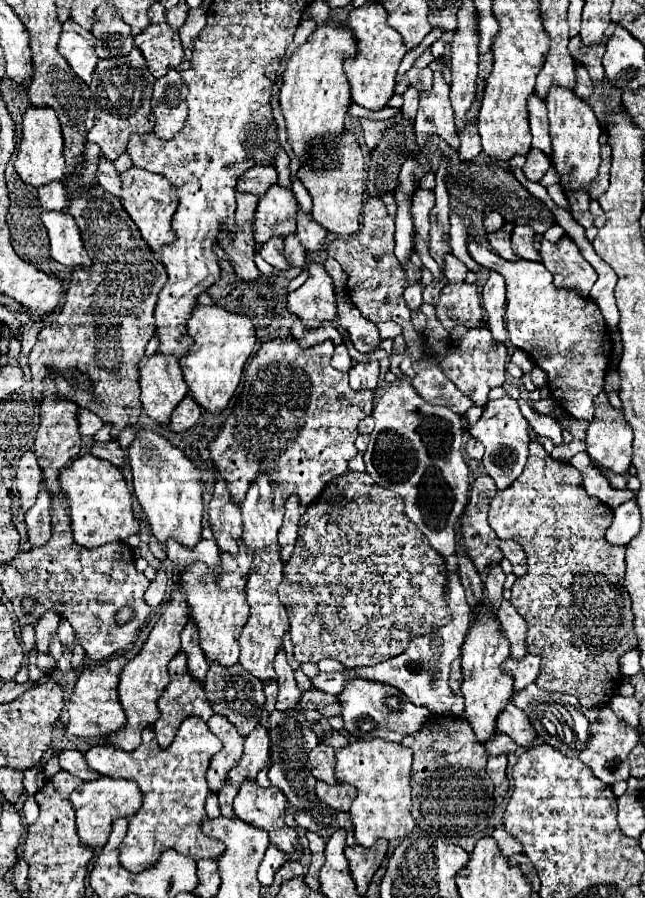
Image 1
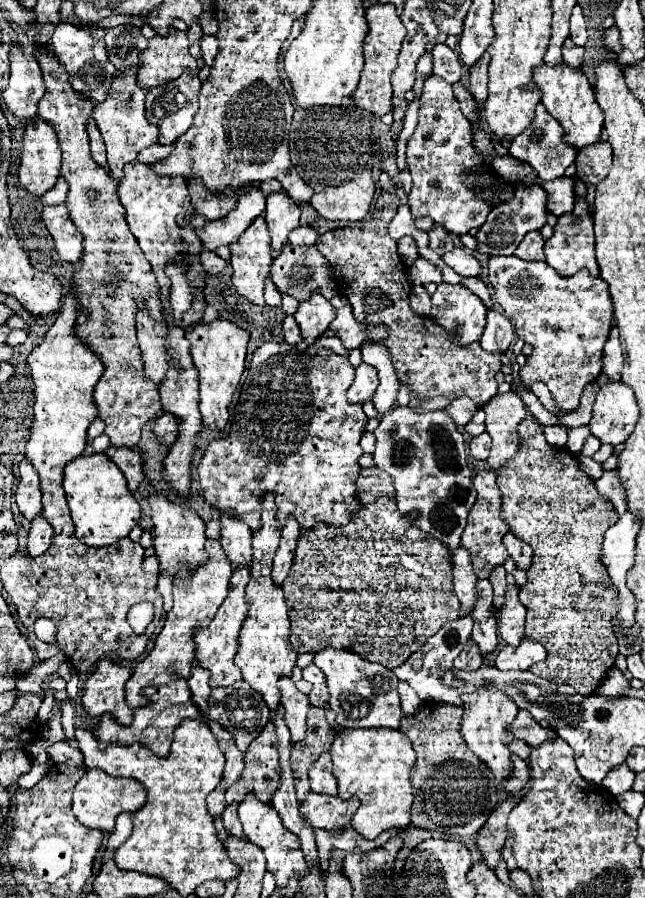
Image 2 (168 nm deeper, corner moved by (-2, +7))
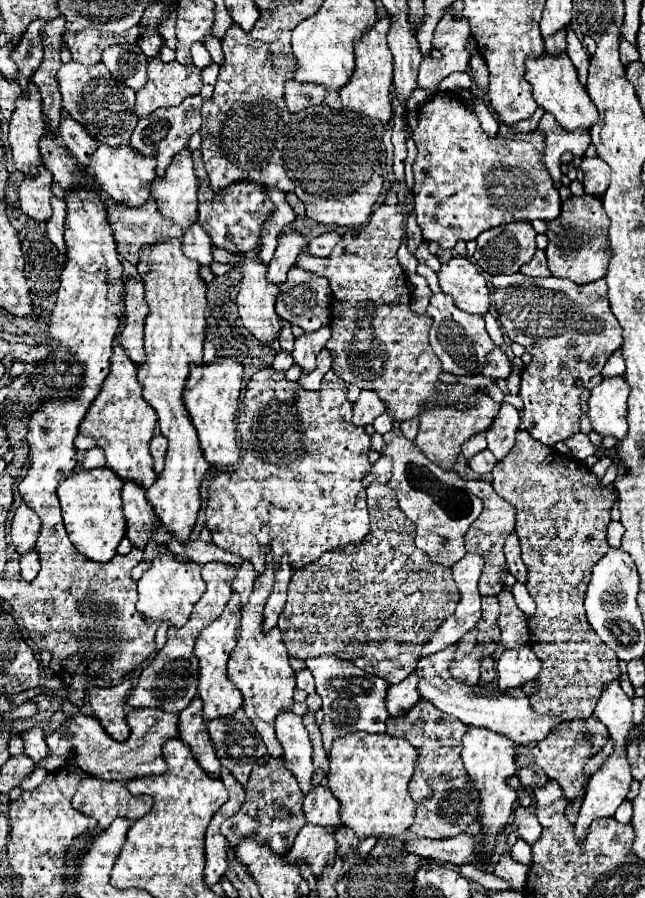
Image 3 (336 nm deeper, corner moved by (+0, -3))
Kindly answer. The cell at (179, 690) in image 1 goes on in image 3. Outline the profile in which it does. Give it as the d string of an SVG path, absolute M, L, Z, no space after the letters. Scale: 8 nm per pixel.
M132 709L128 713L130 737L124 743L110 739L99 721L74 713L64 721L64 733L72 737L72 757L74 765L84 773L104 779L104 781L128 781L136 777L162 775L166 771L166 761L162 757L162 745L168 739L178 737L178 715L166 713L162 709Z

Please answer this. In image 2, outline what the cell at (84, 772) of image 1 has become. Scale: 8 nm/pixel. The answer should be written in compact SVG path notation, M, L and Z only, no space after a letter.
M54 743L52 747L48 747L48 755L54 763L66 763L70 767L82 767L84 765L80 751L70 747L68 743Z

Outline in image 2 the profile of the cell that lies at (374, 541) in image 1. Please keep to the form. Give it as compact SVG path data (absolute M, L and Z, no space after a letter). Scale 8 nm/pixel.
M378 467L362 469L356 487L360 505L346 525L332 527L316 523L298 539L294 563L282 583L292 623L290 641L298 653L316 653L334 647L354 651L366 661L394 669L404 663L412 651L420 649L444 623L458 619L460 601L452 587L450 551L438 539L414 527L408 517L400 515L390 475L384 475Z

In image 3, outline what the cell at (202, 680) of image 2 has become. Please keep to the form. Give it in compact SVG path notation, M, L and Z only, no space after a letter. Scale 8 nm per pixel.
M194 697L194 701L178 715L178 733L180 733L180 739L190 747L198 765L210 777L218 779L220 771L222 771L222 765L218 765L218 757L216 757L214 747L210 745L210 737L206 733L200 697Z

